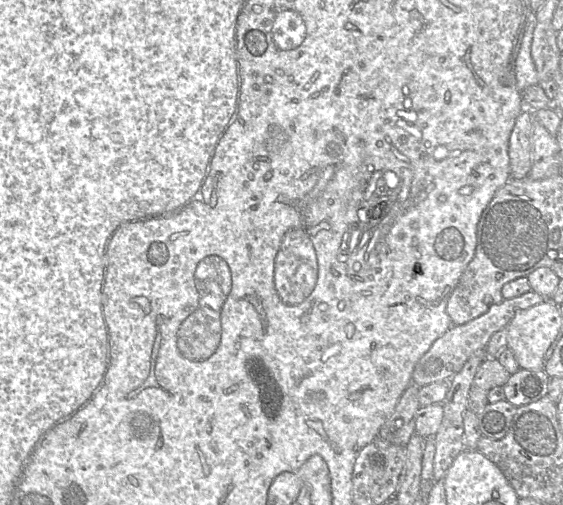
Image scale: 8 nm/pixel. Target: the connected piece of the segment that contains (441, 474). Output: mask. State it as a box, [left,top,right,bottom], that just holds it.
[433,350,487,482]

